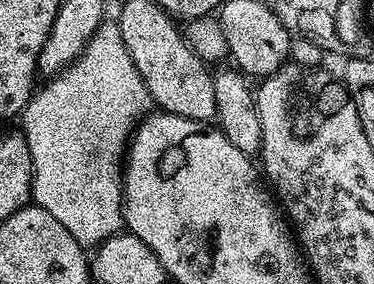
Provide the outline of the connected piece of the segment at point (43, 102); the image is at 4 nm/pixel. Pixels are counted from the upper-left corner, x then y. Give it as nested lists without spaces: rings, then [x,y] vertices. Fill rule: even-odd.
[[[115,23],[100,25],[80,56],[46,83],[48,85],[32,96],[21,114],[21,132],[27,139],[31,156],[31,196],[34,204],[49,211],[49,215],[53,215],[53,219],[57,219],[79,245],[98,247],[124,228],[125,154],[129,138],[152,108],[151,95]]]

